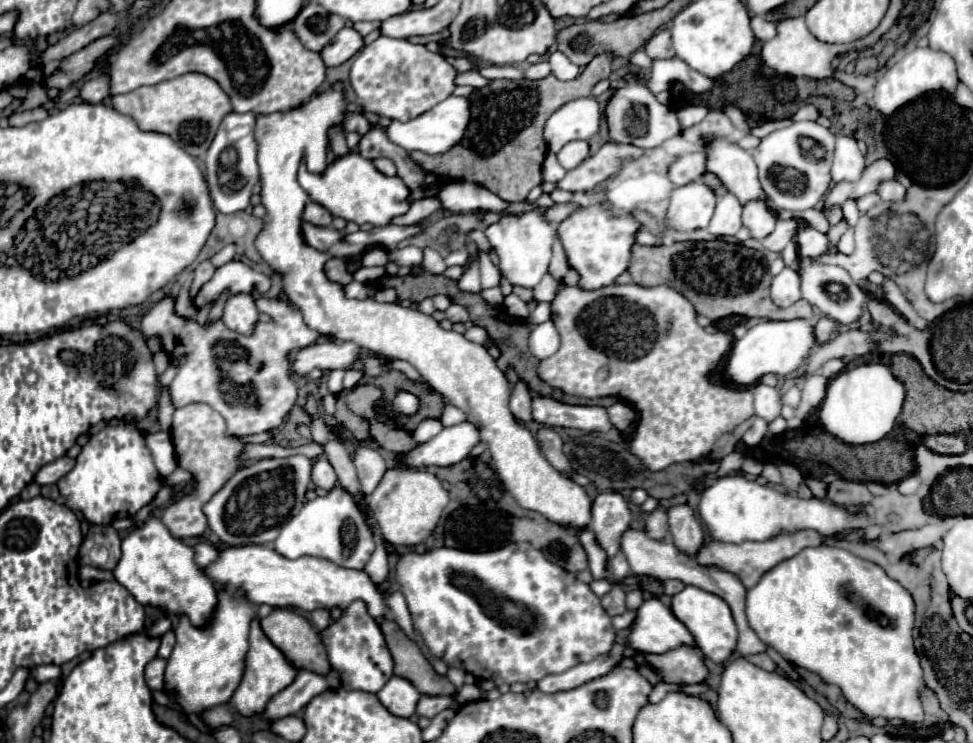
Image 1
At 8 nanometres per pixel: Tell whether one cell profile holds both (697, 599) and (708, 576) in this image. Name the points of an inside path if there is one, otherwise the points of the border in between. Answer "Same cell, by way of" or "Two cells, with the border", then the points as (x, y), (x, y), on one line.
Two cells, with the border (686, 586), (699, 587), (703, 591), (714, 593), (717, 597), (724, 599), (731, 608), (731, 613), (738, 629), (738, 636)

